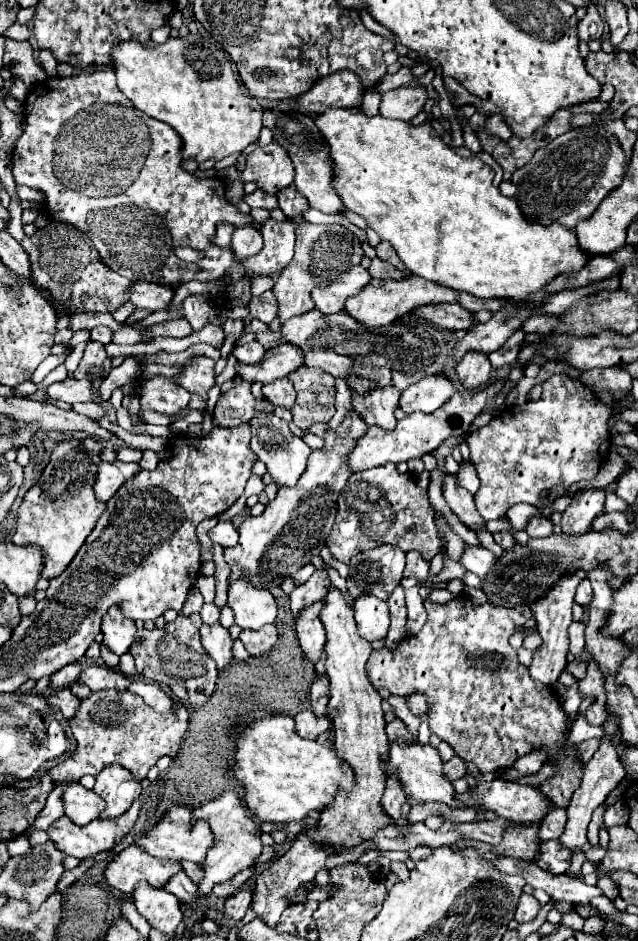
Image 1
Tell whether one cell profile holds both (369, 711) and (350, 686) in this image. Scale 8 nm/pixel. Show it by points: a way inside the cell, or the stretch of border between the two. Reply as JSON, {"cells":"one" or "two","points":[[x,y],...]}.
{"cells":"one","points":[[356,697]]}

